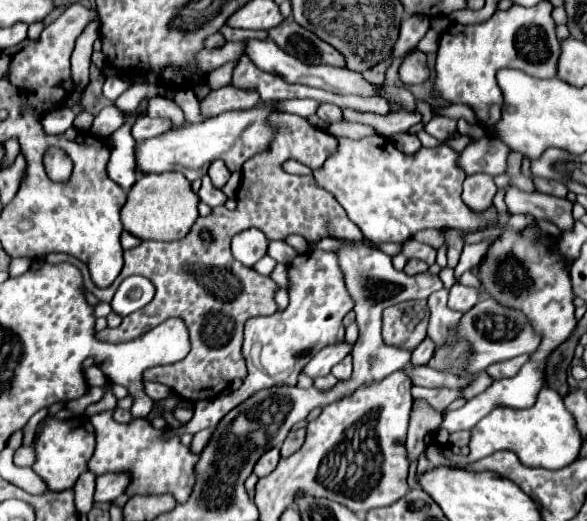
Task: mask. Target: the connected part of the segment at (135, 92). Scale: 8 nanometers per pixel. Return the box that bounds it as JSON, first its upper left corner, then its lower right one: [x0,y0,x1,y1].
[115,84,158,113]

